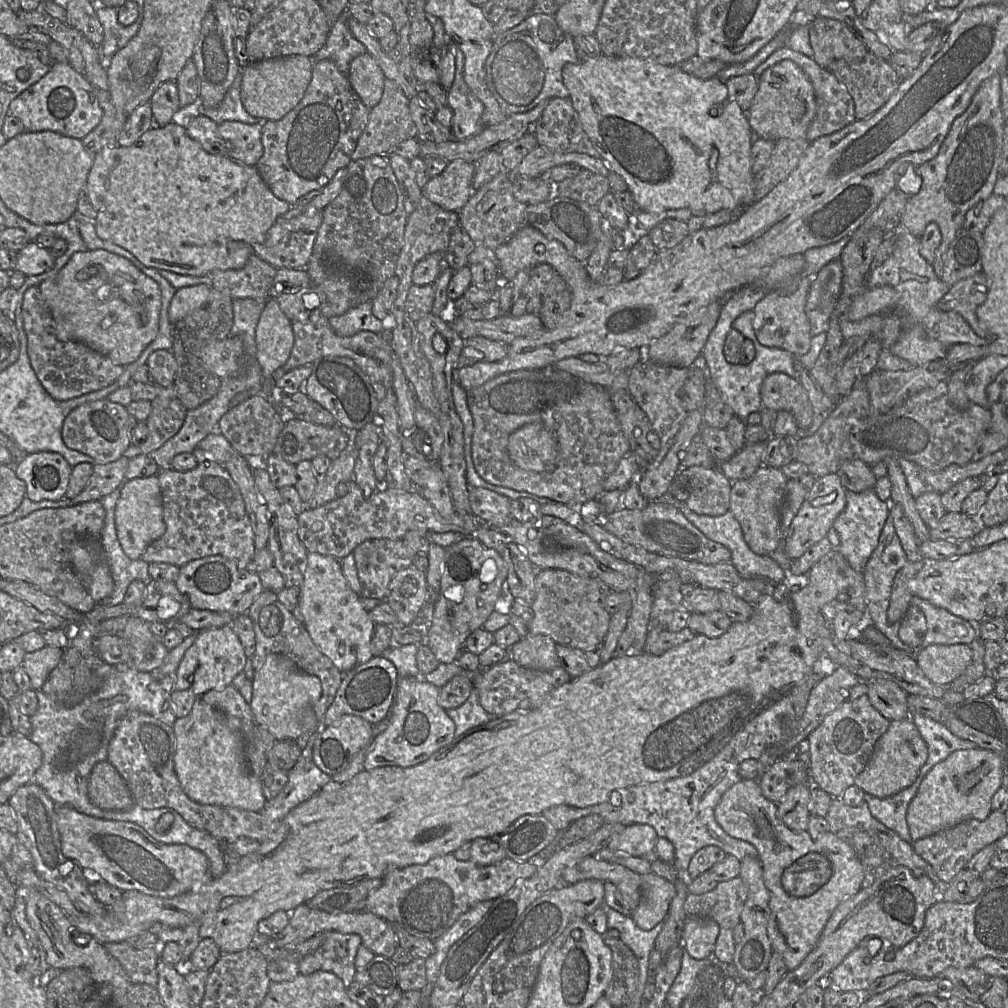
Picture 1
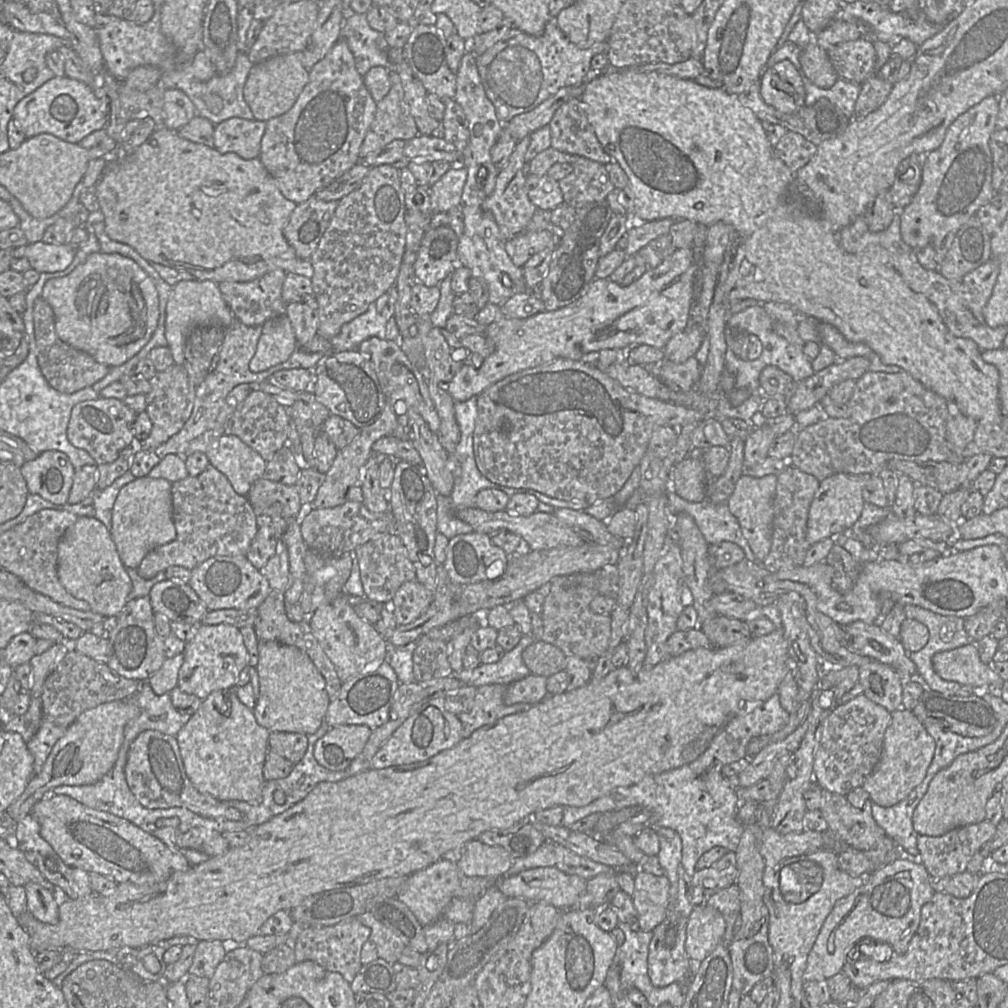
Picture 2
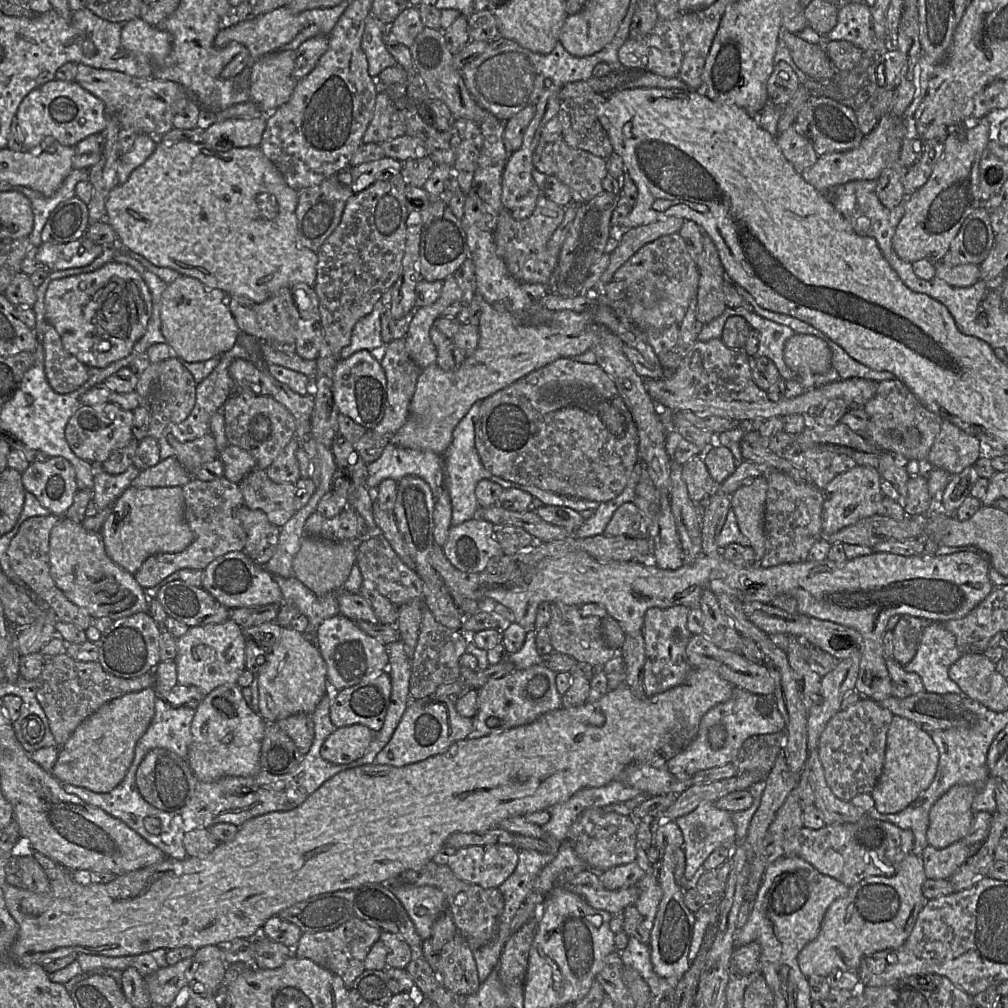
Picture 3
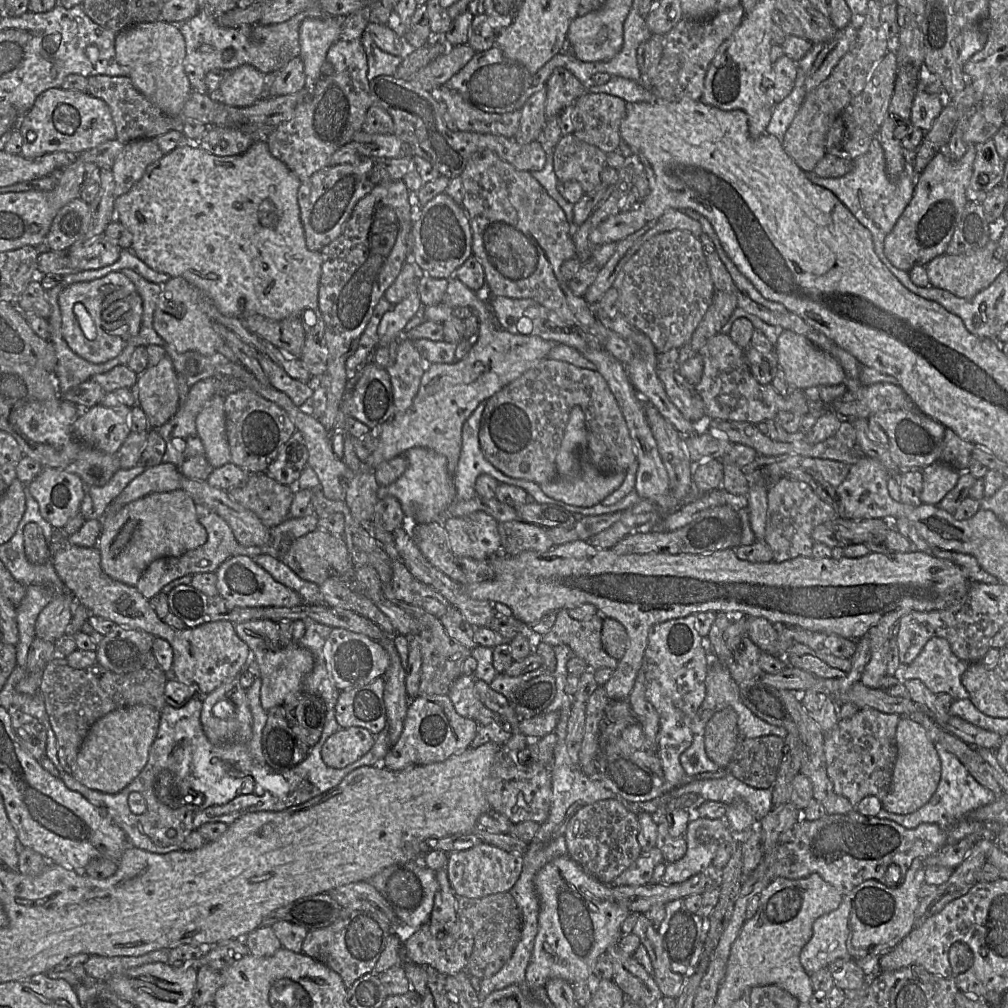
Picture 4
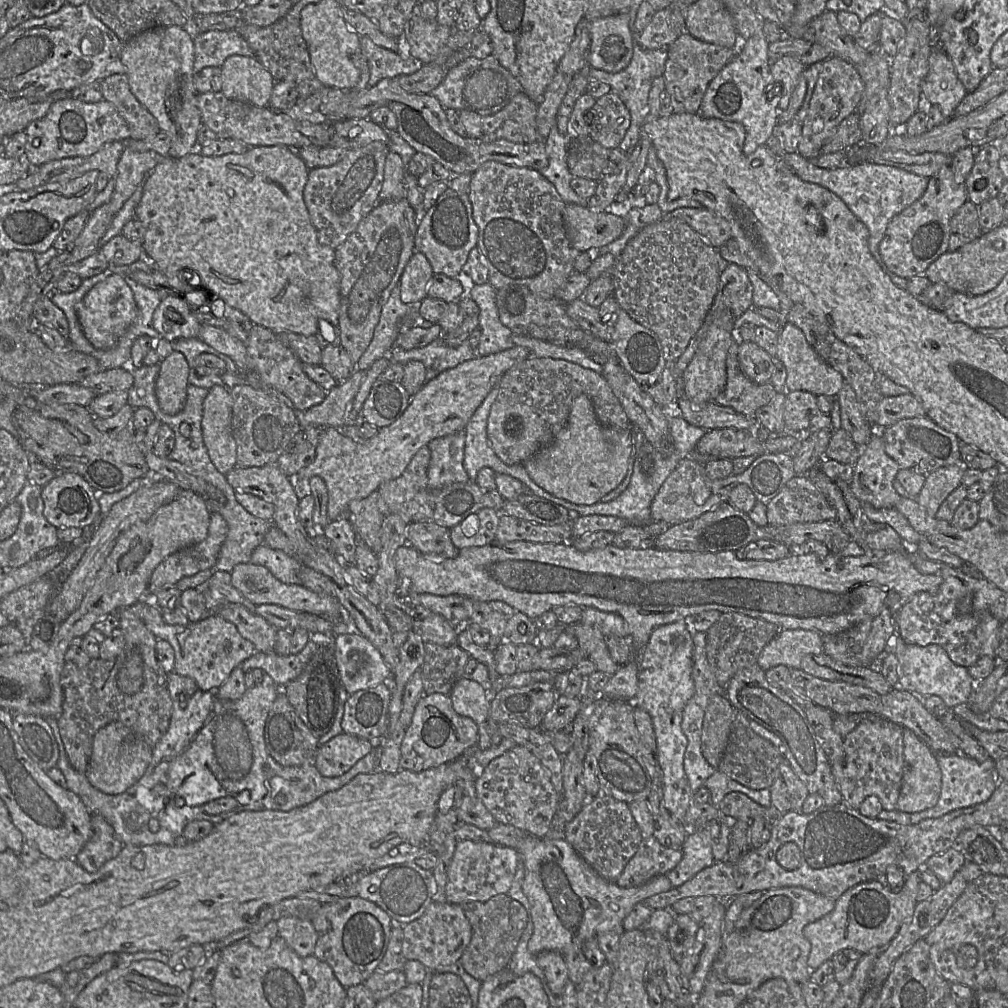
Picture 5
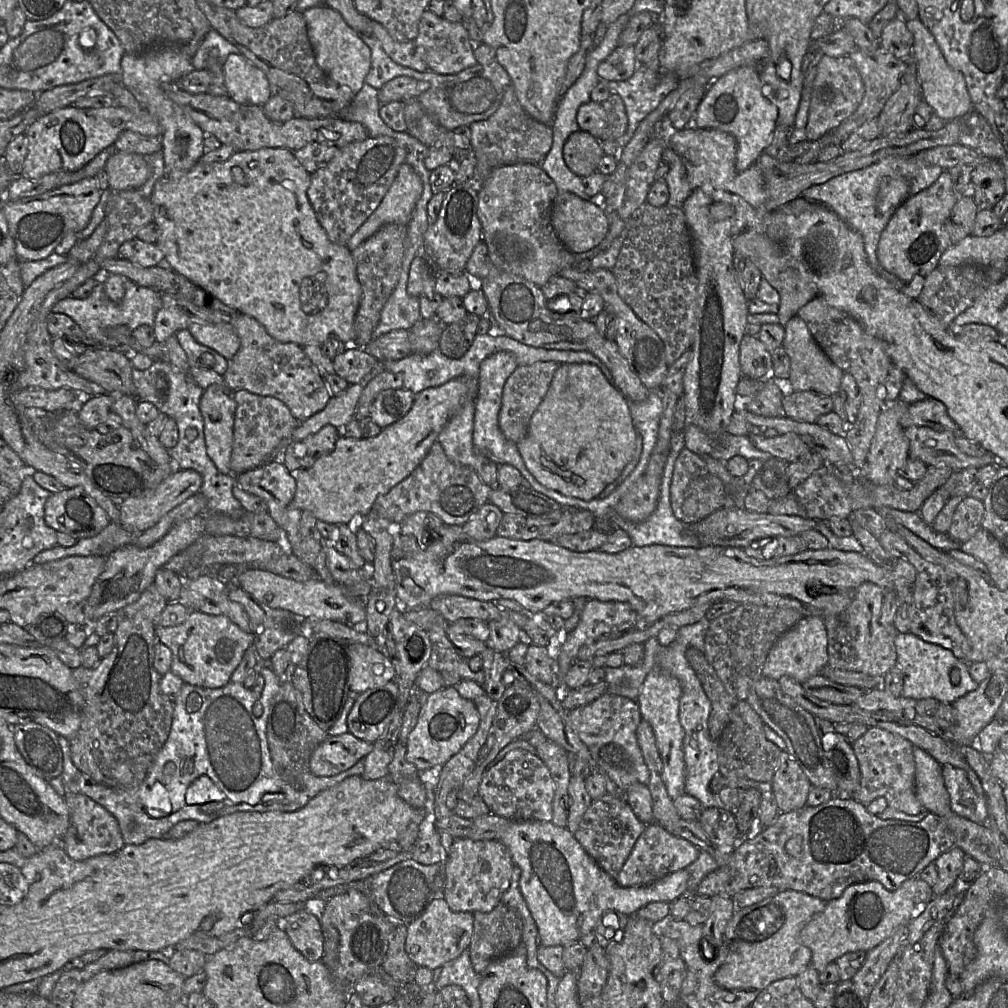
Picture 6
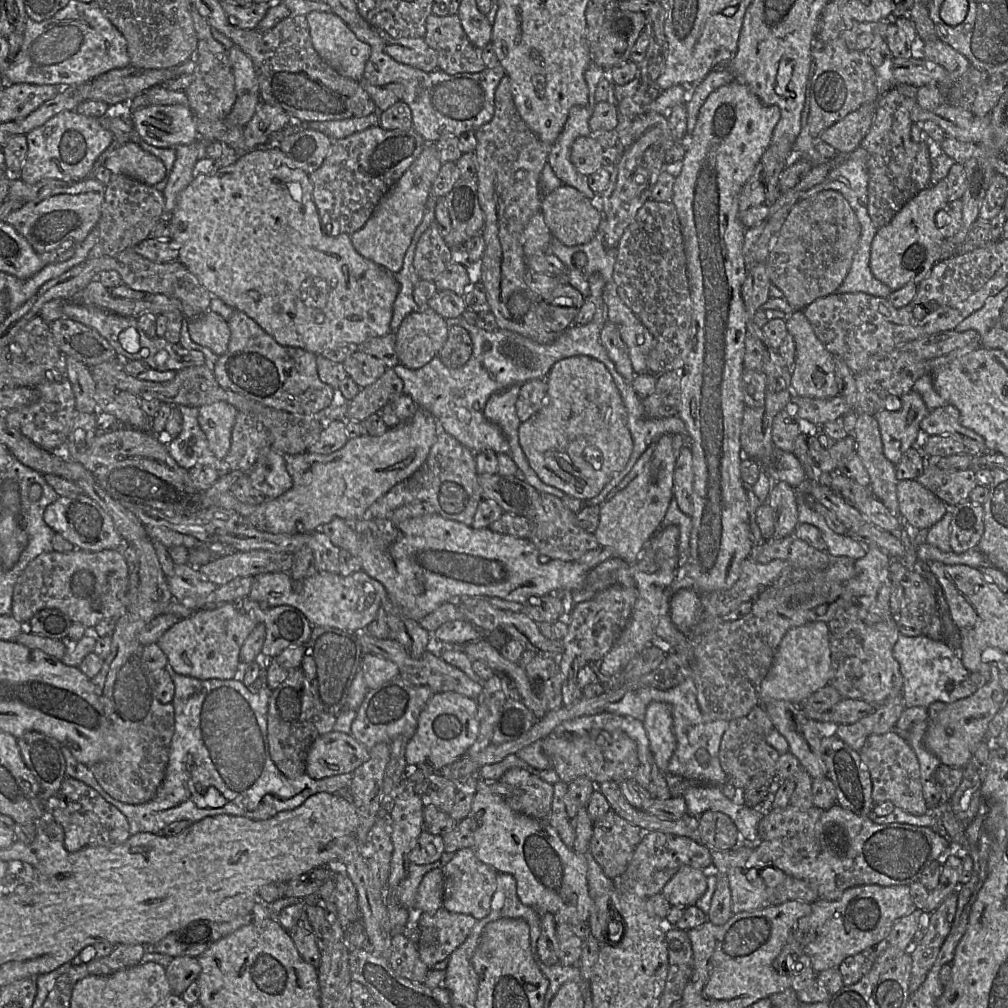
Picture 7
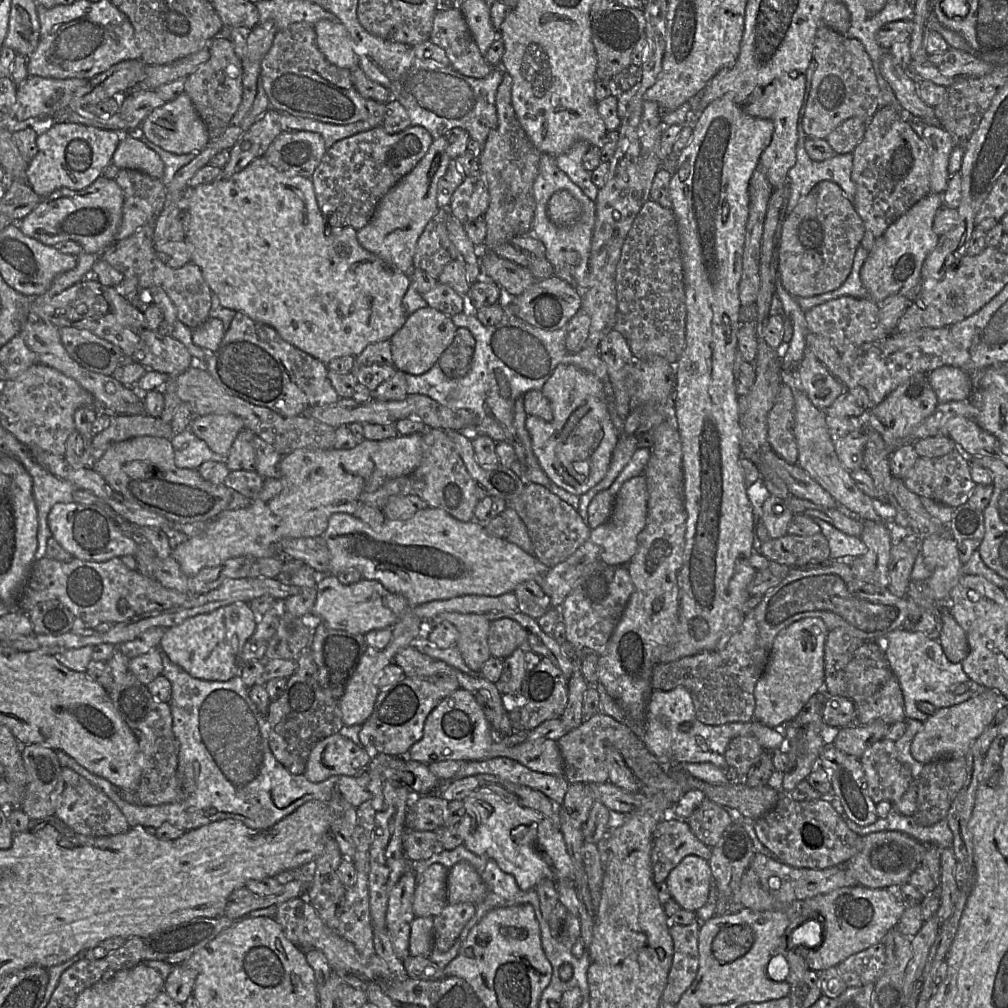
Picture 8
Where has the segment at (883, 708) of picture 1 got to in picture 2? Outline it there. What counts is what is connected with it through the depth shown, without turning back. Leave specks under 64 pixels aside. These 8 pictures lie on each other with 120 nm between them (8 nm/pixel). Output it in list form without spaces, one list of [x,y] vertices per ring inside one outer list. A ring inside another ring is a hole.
[[[871,660],[859,667],[858,683],[863,687],[863,694],[869,700],[890,713],[901,708],[902,679],[890,666]]]

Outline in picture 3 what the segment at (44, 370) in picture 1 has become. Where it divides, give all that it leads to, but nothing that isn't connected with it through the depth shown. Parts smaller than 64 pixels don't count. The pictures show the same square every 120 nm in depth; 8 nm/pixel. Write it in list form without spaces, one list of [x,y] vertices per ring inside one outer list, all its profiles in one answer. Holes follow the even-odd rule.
[[[48,323],[43,349],[45,374],[55,392],[72,394],[87,381],[89,367],[64,349],[57,331]]]

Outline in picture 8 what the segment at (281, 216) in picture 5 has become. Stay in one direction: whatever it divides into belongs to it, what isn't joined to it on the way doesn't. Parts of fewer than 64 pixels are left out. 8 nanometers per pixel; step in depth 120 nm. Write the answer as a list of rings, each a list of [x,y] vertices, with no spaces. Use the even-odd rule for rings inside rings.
[[[259,157],[252,161],[248,166],[246,166],[243,170],[241,170],[238,173],[233,174],[230,177],[227,178],[218,178],[210,183],[201,184],[197,187],[188,189],[188,194],[186,198],[184,199],[184,209],[188,212],[188,227],[187,227],[187,234],[185,240],[189,243],[191,246],[191,262],[196,264],[202,271],[202,275],[210,287],[211,291],[215,293],[220,303],[223,307],[234,310],[235,312],[242,312],[245,315],[247,315],[252,320],[266,324],[268,326],[271,326],[274,328],[277,333],[280,335],[280,337],[290,343],[291,345],[295,346],[296,348],[306,352],[307,354],[311,355],[312,357],[316,358],[317,360],[323,362],[324,364],[329,364],[332,360],[344,356],[358,356],[369,344],[376,343],[376,342],[382,342],[386,340],[390,340],[392,336],[399,331],[402,326],[404,325],[407,314],[403,308],[402,305],[402,299],[404,295],[406,294],[410,284],[412,283],[412,280],[410,278],[410,273],[404,273],[398,270],[395,266],[385,262],[377,255],[367,251],[364,249],[357,240],[357,231],[353,227],[345,227],[340,228],[337,230],[334,230],[333,233],[330,236],[325,235],[325,219],[319,209],[316,194],[313,186],[313,182],[310,178],[306,178],[303,176],[289,176],[278,169],[276,169],[274,166],[272,166],[265,157]]]

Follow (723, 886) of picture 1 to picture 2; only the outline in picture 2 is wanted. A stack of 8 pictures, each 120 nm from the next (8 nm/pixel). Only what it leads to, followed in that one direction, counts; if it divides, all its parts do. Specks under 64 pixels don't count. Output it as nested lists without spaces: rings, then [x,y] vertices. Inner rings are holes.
[[[736,883],[731,886],[721,889],[711,895],[705,904],[716,908],[723,915],[726,922],[726,930],[723,938],[723,943],[728,947],[734,939],[734,924],[737,917],[740,915],[741,900],[740,889]]]

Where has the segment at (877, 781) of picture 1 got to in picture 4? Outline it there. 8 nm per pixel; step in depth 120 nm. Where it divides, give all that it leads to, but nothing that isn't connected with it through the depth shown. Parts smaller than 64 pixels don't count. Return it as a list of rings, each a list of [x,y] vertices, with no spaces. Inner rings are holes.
[[[901,716],[896,729],[897,758],[890,790],[881,801],[882,809],[899,815],[915,812],[935,793],[941,779],[941,761],[926,730],[907,716]]]

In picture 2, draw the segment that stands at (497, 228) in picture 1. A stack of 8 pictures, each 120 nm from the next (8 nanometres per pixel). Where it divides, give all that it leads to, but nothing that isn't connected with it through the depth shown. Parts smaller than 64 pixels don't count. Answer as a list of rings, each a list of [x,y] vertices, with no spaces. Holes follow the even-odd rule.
[[[530,135],[525,136],[517,142],[507,164],[500,170],[496,178],[493,192],[482,203],[483,210],[492,214],[502,238],[507,240],[522,233],[538,209],[529,199],[525,186],[527,178],[525,153],[529,143]]]

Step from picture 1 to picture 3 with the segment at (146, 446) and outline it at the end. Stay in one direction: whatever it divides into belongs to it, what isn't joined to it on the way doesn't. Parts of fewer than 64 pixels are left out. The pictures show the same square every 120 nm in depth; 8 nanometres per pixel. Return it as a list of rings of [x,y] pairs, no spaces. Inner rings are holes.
[[[171,357],[159,364],[158,379],[148,400],[150,413],[149,434],[160,438],[163,430],[170,424],[183,422],[191,413],[196,401],[197,384],[191,373],[177,357]]]

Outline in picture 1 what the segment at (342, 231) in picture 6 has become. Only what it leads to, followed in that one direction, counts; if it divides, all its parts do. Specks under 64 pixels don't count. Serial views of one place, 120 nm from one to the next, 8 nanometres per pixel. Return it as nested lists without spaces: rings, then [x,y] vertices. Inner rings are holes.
[[[321,212],[306,213],[291,219],[278,217],[266,234],[265,241],[254,245],[254,253],[275,268],[305,269],[322,222]]]

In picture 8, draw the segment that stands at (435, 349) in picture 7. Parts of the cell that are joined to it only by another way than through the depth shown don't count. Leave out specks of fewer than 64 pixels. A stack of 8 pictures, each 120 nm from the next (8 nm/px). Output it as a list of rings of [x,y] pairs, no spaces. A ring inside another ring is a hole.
[[[429,306],[407,316],[402,328],[390,339],[394,367],[412,375],[429,371],[454,339],[457,327],[451,318]]]

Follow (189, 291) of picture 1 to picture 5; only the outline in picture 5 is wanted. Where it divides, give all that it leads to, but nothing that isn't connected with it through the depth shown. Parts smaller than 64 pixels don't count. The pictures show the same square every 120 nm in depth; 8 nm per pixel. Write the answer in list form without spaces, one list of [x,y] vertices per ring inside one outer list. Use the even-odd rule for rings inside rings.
[[[171,293],[163,296],[154,311],[152,325],[167,345],[179,339],[197,338],[201,326],[191,313],[190,302]]]

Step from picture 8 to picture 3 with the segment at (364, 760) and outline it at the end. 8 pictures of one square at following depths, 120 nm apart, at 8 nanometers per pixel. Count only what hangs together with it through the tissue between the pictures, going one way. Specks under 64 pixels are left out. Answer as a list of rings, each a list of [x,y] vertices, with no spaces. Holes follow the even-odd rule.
[[[361,724],[338,728],[324,741],[321,757],[337,765],[350,764],[364,756],[375,733]]]

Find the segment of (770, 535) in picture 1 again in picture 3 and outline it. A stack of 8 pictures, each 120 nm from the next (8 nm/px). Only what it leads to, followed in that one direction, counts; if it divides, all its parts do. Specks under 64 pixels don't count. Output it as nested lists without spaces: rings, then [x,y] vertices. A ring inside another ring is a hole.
[[[766,476],[738,488],[731,496],[731,509],[735,512],[741,533],[754,550],[756,564],[765,551],[764,516],[768,483]]]

